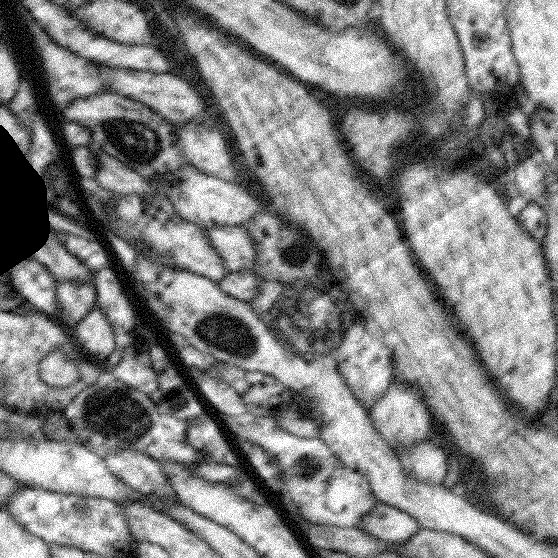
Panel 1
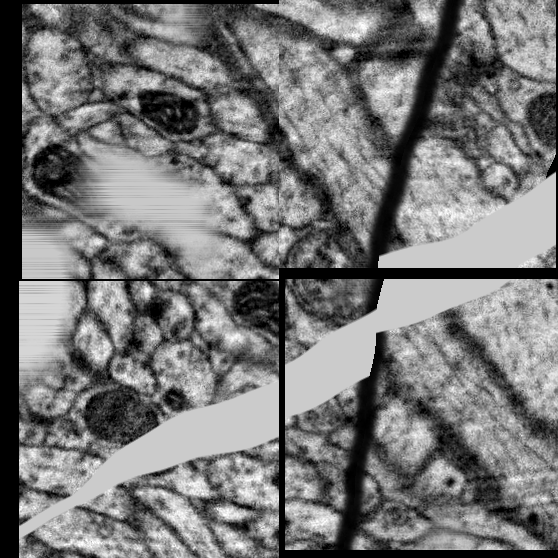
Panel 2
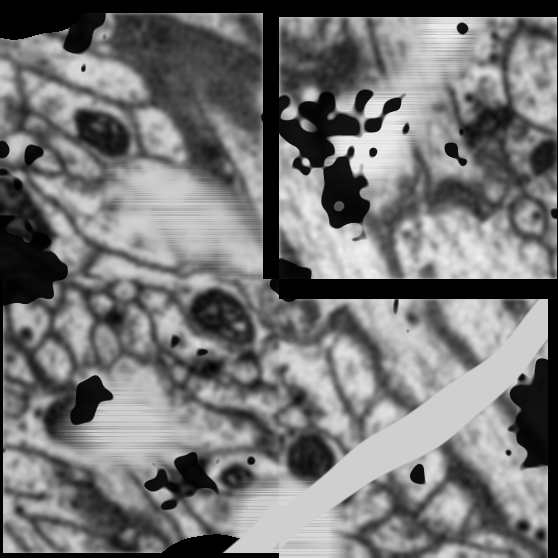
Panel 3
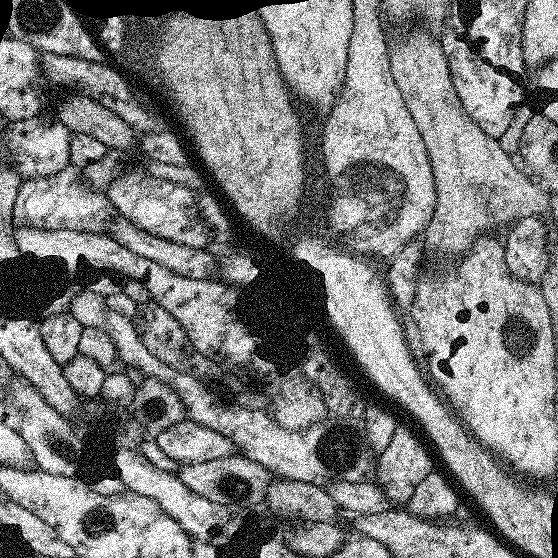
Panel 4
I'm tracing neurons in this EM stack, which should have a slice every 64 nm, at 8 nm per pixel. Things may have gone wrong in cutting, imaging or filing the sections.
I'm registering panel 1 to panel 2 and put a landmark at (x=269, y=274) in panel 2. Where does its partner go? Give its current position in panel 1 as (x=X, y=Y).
(x=228, y=306)

